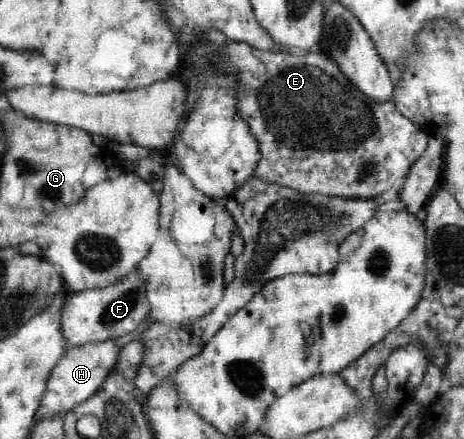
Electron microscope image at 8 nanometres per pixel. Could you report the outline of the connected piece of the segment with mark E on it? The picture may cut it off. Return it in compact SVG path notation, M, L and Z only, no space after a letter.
M227 40L222 50L214 53L215 70L221 70L225 74L235 74L236 89L238 92L234 95L236 99L237 113L247 125L251 127L250 132L259 144L260 158L256 163L254 176L265 183L278 183L282 186L291 187L299 192L315 192L326 196L341 196L348 198L375 198L399 181L403 181L411 169L411 165L425 153L429 145L429 132L422 129L411 118L404 116L398 109L393 100L381 103L377 102L365 93L361 92L347 76L345 76L338 64L332 58L329 58L324 52L319 50L307 51L307 53L297 53L291 51L263 51L253 47L249 43Z

